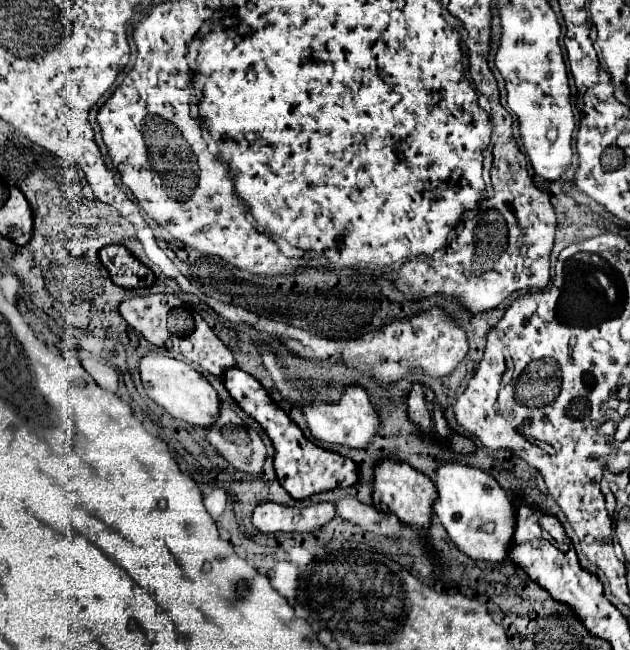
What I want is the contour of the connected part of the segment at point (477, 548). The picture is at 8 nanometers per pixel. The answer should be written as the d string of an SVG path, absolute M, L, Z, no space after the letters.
M458 463L440 465L436 475L438 501L434 503L434 511L448 531L452 543L476 561L502 563L508 557L508 547L512 547L514 507L496 479L482 469Z

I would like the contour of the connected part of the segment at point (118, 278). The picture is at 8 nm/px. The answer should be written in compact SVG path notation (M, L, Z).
M108 245L100 251L100 261L108 269L110 279L124 289L154 285L154 273L142 265L124 245Z

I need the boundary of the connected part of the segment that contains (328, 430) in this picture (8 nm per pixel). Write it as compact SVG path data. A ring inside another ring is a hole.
M348 387L344 395L340 397L340 403L332 403L332 405L306 405L304 403L302 413L306 415L308 427L316 439L330 445L344 445L352 449L368 449L380 427L376 407L370 403L368 393L358 387Z

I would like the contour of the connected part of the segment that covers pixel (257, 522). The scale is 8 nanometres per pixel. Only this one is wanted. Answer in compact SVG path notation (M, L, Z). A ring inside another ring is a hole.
M262 503L254 509L252 525L262 533L314 533L336 515L332 503L318 503L312 507L286 507L276 503Z

